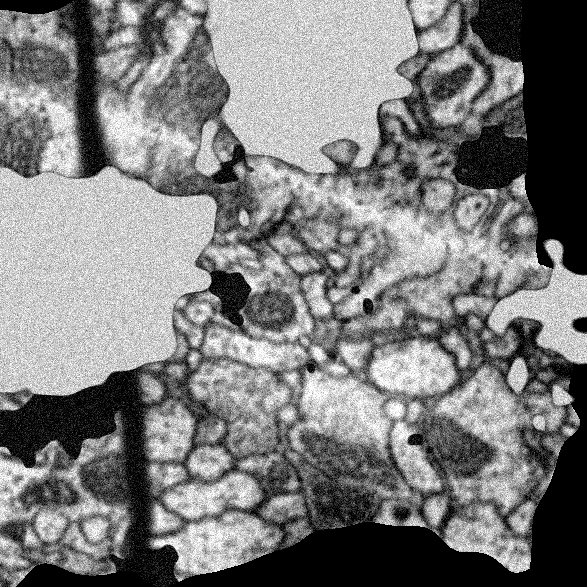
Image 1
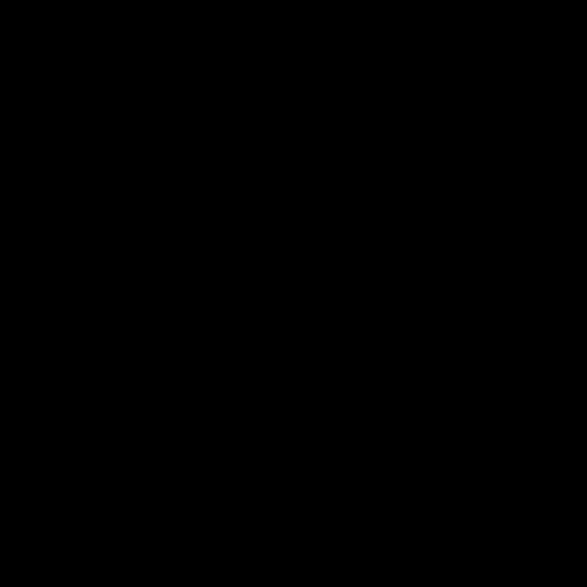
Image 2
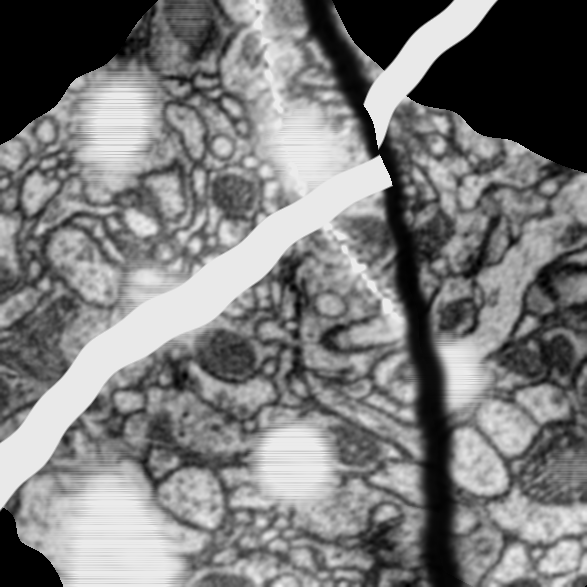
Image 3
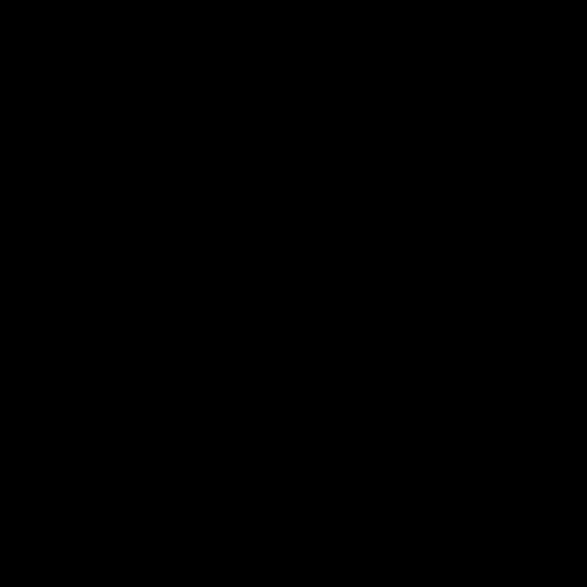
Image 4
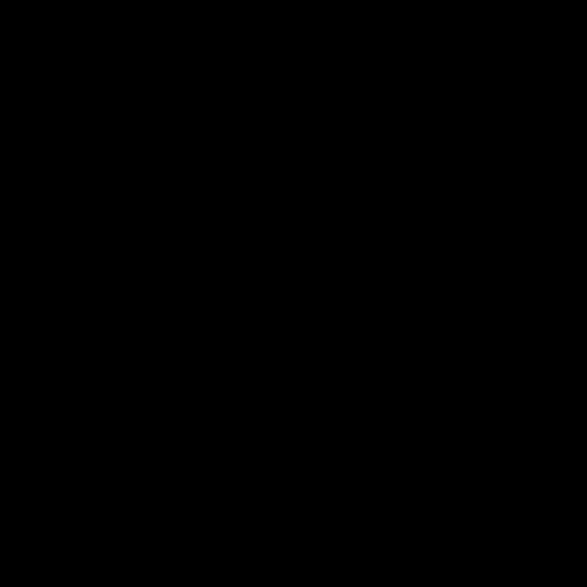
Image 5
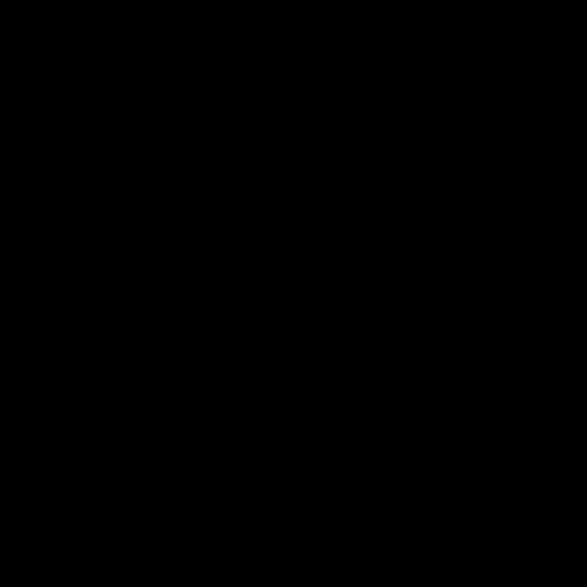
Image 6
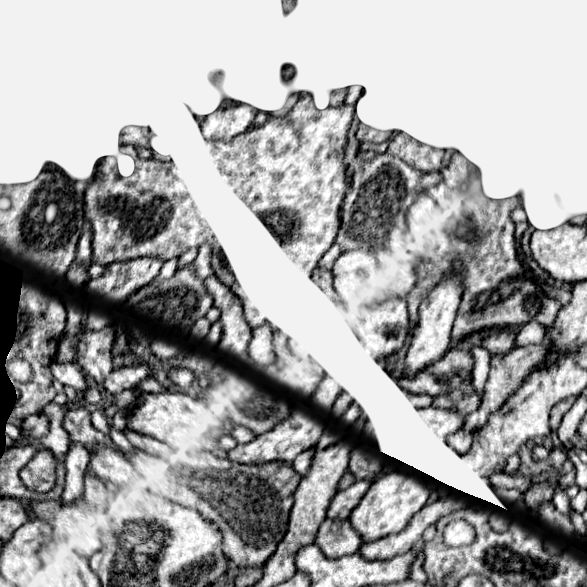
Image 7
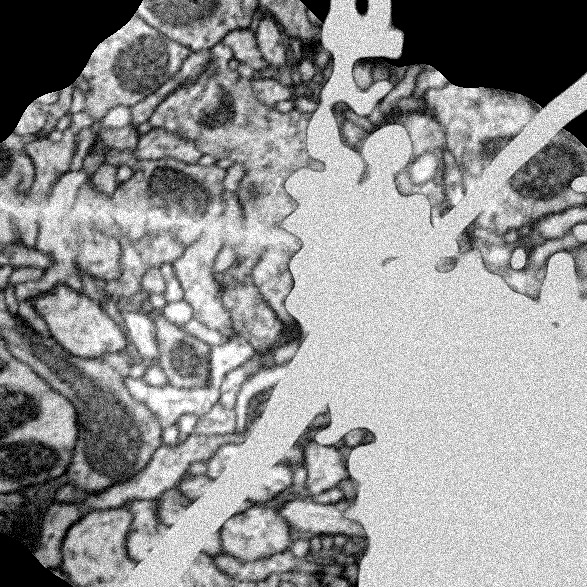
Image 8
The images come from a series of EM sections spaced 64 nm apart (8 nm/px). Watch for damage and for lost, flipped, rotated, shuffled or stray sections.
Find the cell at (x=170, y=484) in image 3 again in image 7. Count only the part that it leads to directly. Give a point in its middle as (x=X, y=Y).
(x=389, y=503)

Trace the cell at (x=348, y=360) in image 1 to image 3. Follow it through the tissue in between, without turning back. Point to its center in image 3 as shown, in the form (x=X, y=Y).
(x=228, y=349)

